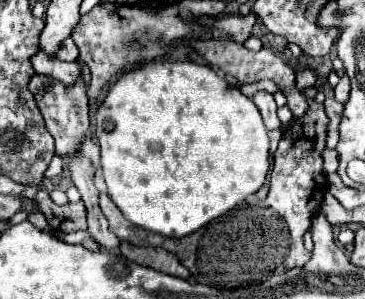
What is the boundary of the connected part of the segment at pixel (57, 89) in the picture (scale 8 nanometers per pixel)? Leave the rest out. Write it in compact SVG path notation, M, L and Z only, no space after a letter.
M59 80L51 86L51 94L37 98L37 106L45 118L45 126L55 138L57 154L71 154L79 146L79 138L89 132L89 106L83 98L85 82L79 82L75 90L63 90Z

